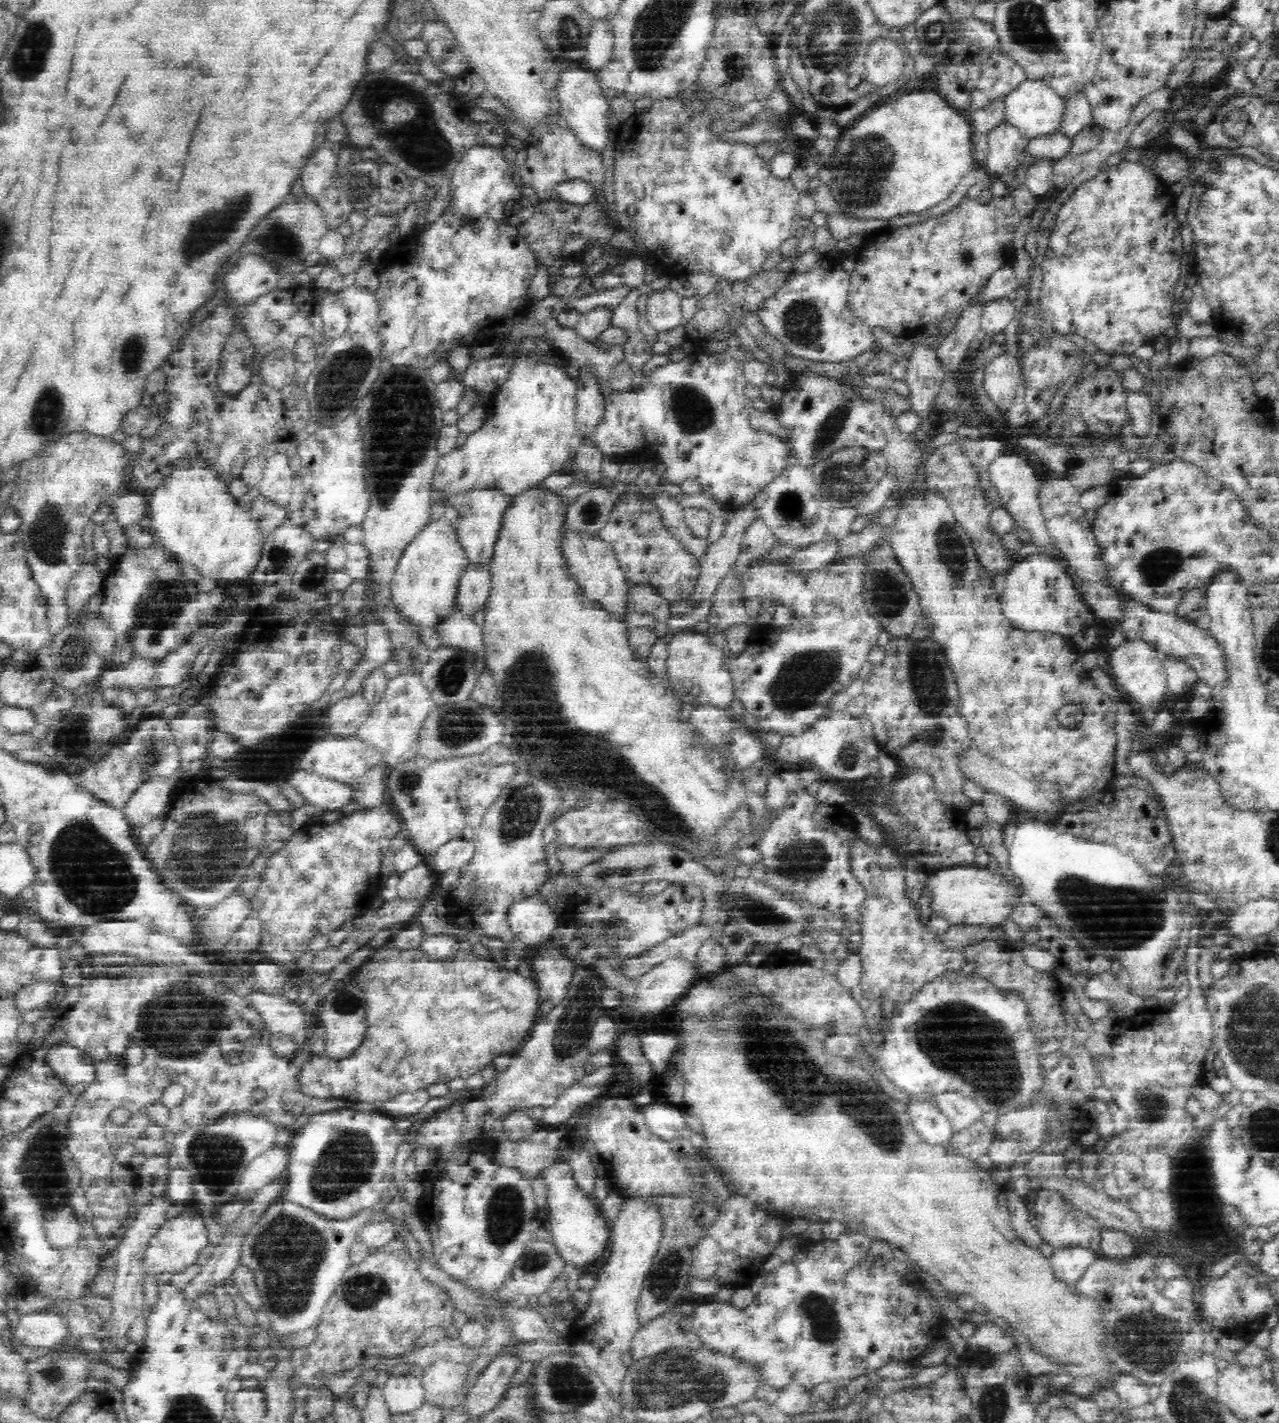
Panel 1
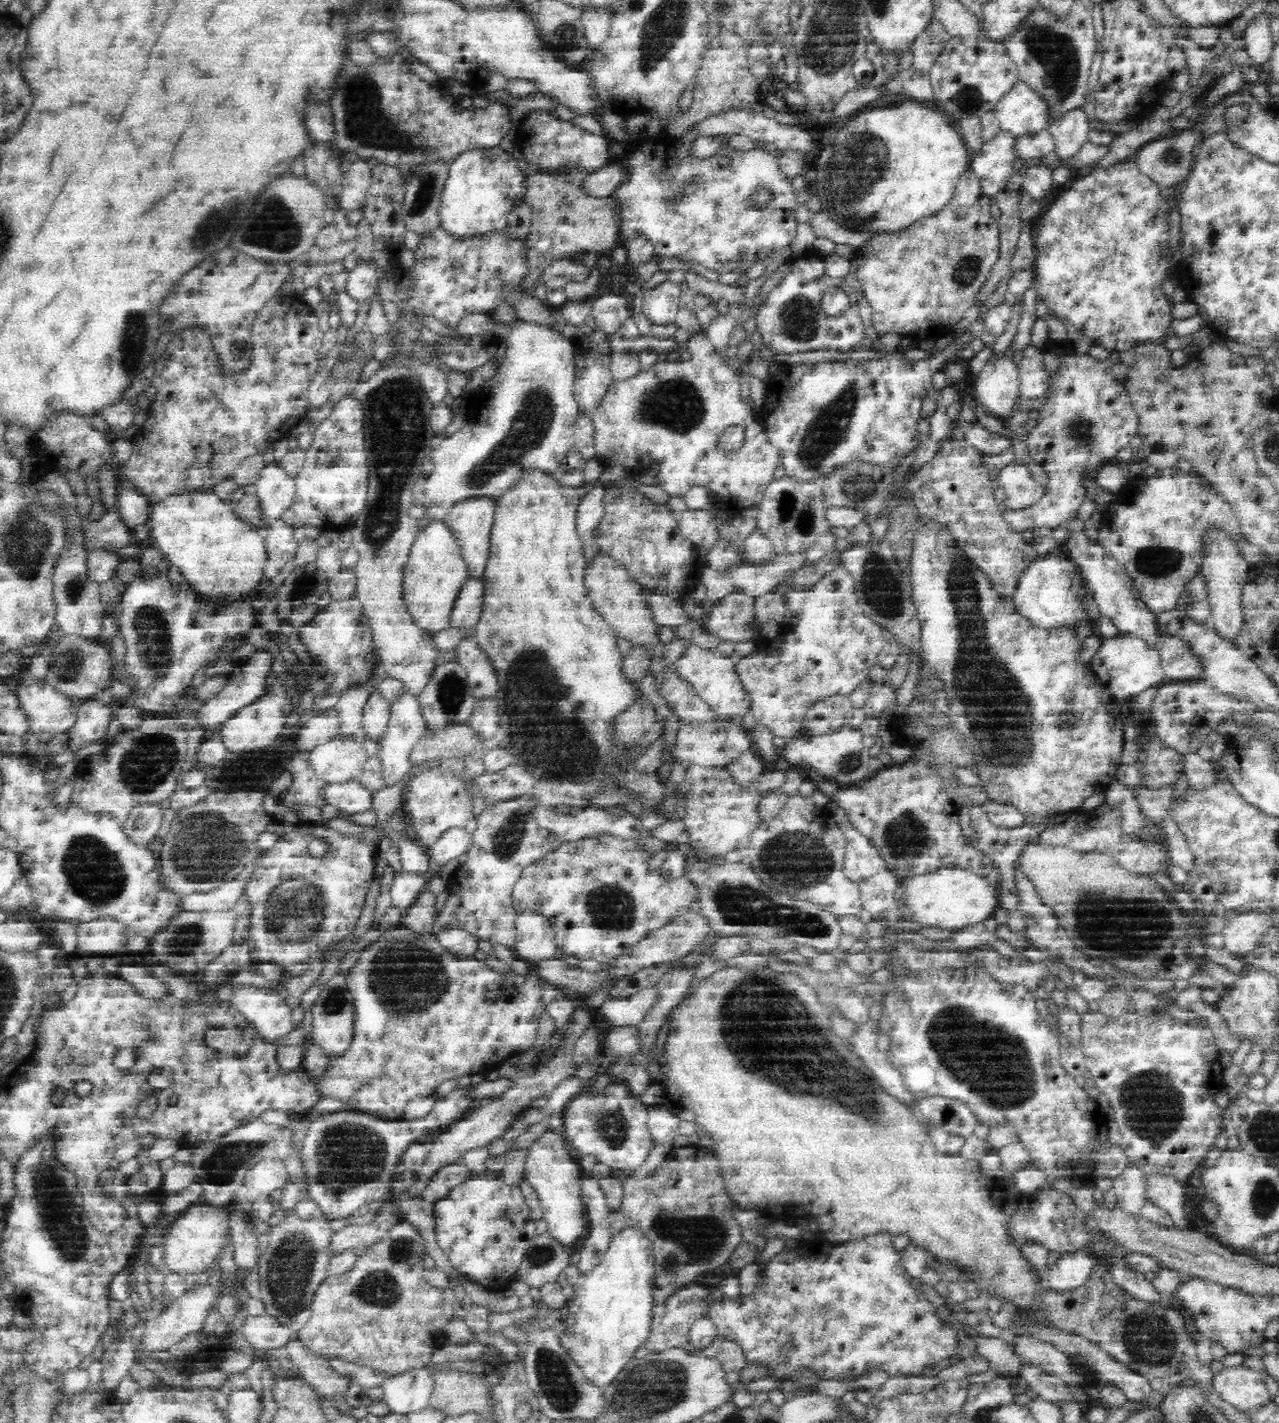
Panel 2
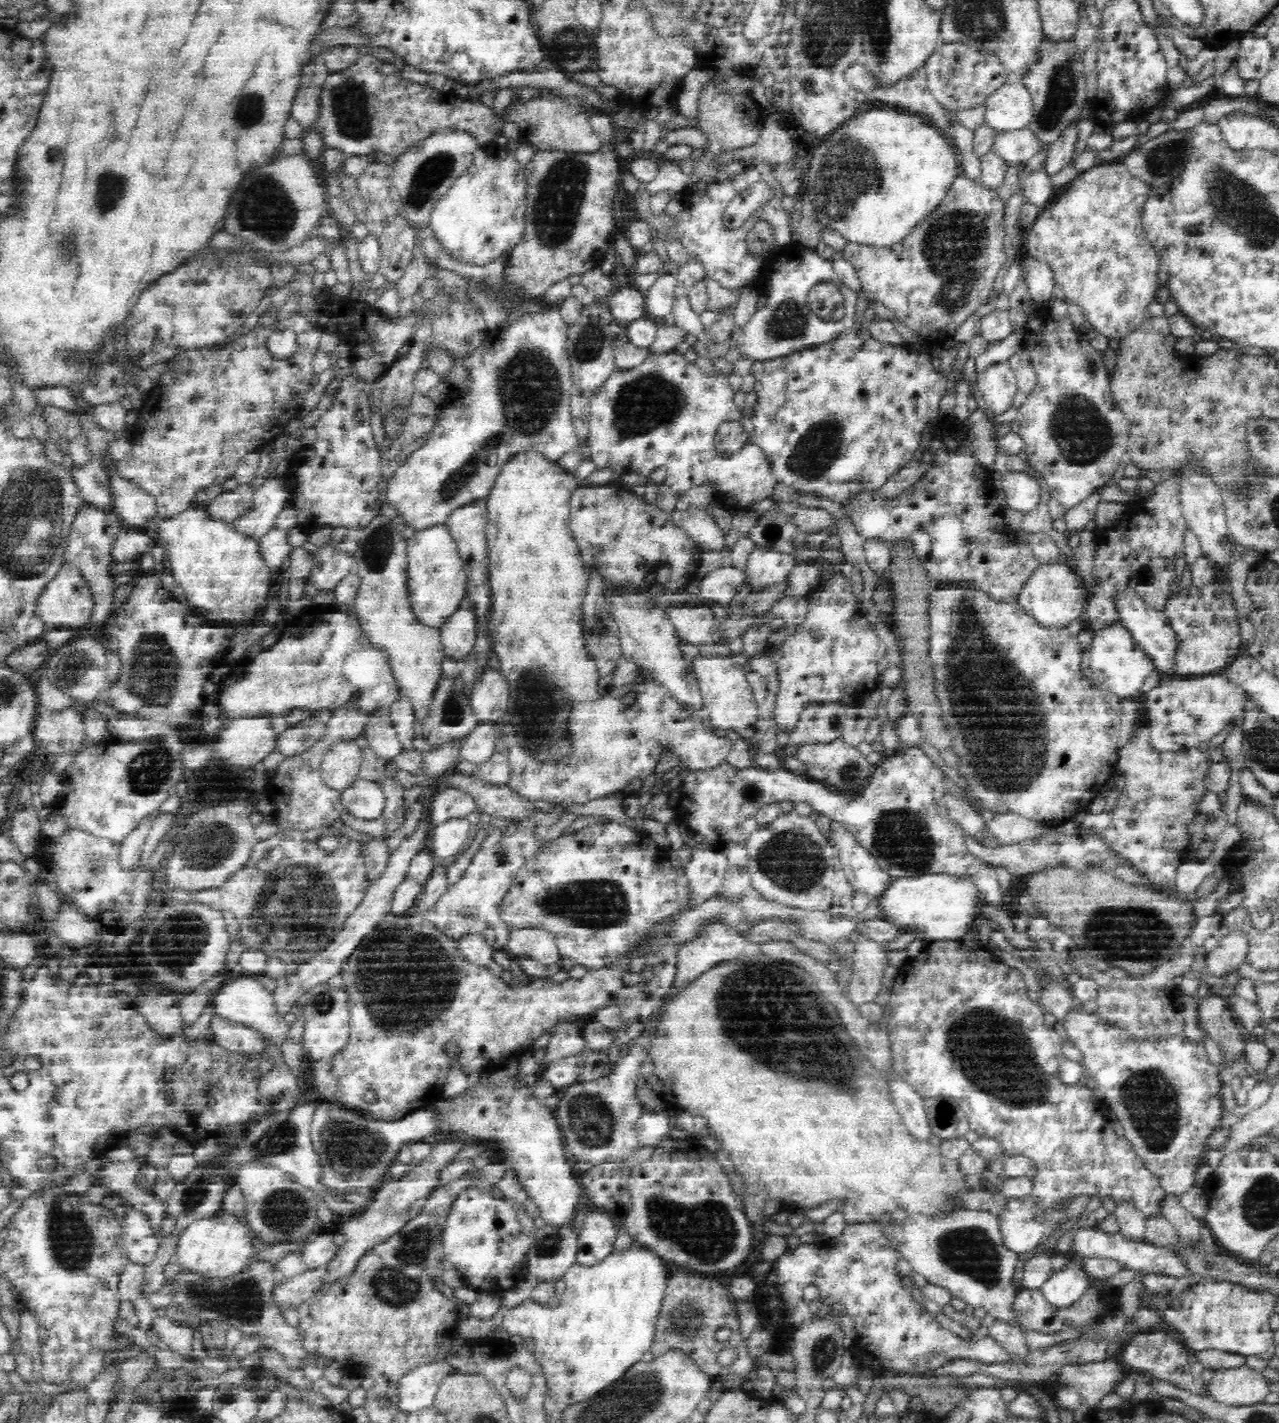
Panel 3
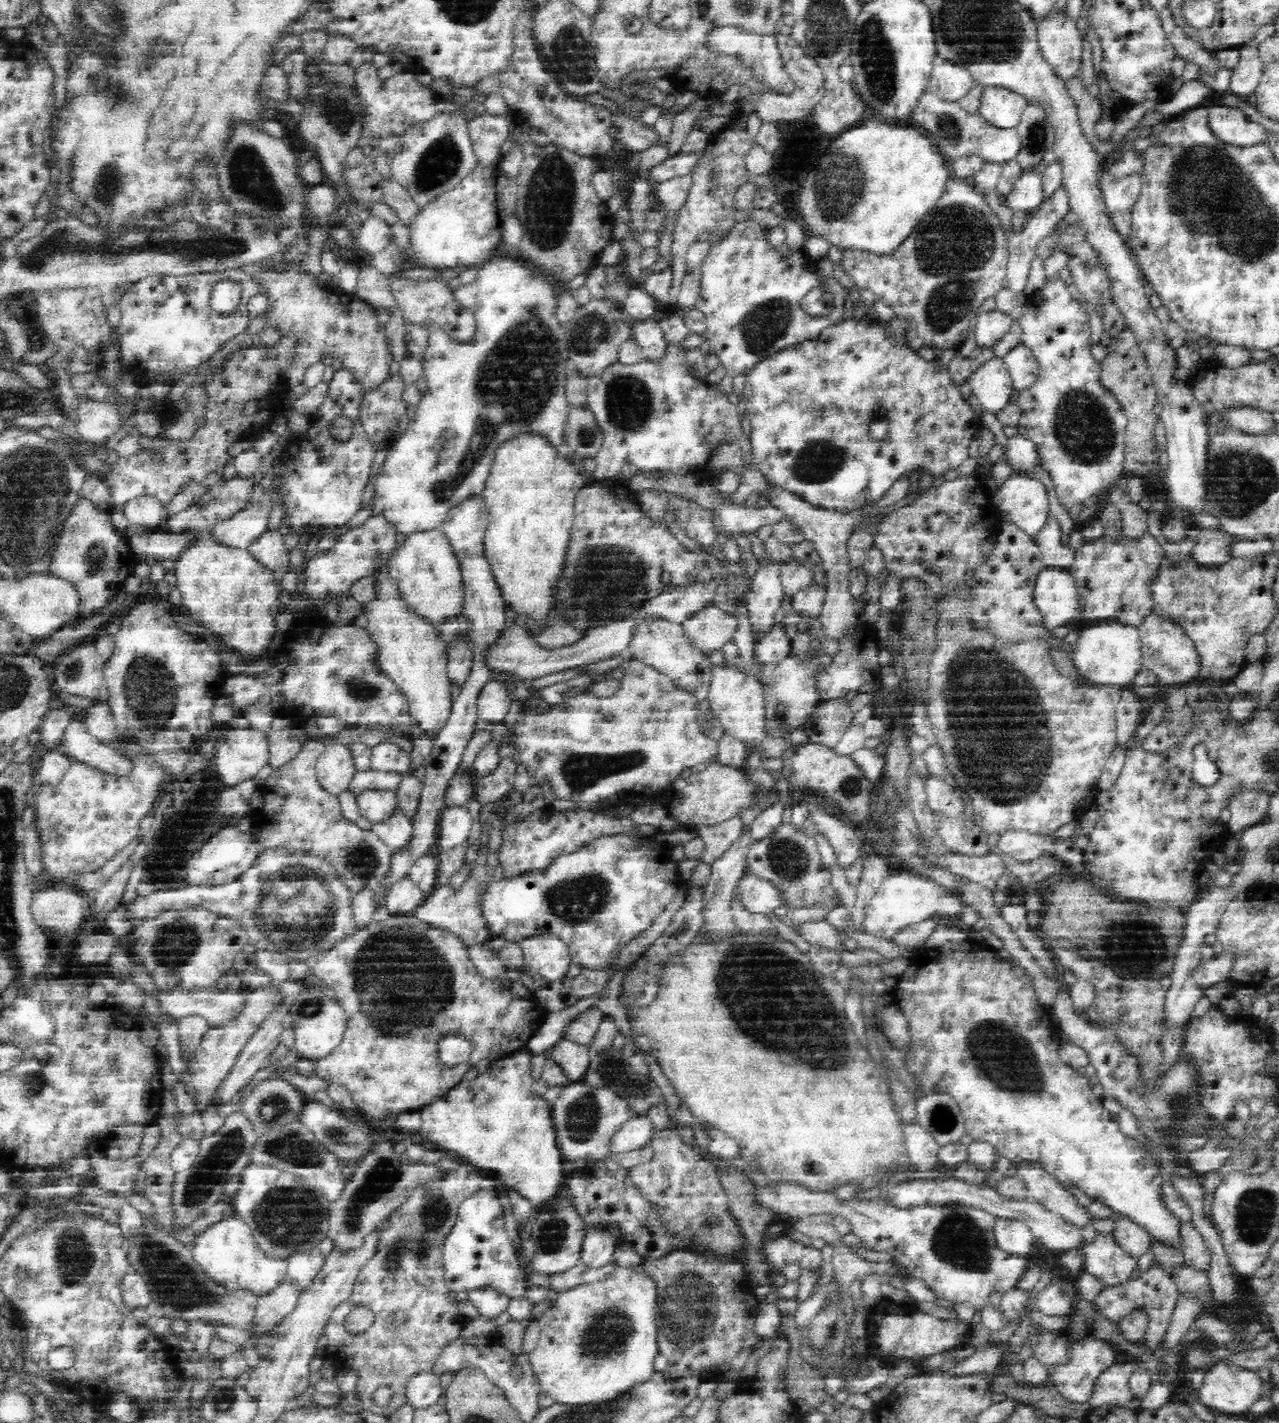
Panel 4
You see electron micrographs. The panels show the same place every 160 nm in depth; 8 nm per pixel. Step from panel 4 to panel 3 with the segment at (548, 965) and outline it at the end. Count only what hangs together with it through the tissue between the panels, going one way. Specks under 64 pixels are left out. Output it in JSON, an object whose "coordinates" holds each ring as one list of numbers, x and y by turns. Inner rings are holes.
{"coordinates":[[534,926,512,929,505,952,510,957,525,956,545,964,552,964,560,958,552,932]]}

